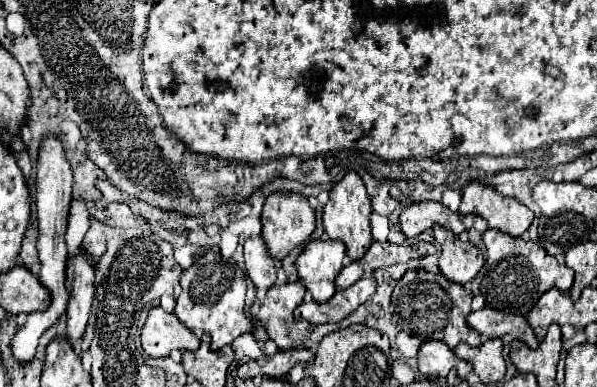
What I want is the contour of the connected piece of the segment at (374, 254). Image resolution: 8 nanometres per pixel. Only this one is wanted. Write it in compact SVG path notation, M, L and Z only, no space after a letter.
M373 243L363 257L363 263L369 271L379 267L389 267L395 263L403 263L413 259L417 253L413 247L405 245L391 245L391 243Z

